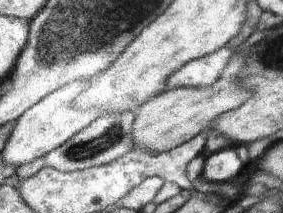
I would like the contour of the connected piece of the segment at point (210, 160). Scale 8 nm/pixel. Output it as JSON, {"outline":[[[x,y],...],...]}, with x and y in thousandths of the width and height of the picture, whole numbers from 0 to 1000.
{"outline":[[[806,690],[728,732],[710,831],[735,850],[795,859],[845,817],[859,784],[830,695]]]}

